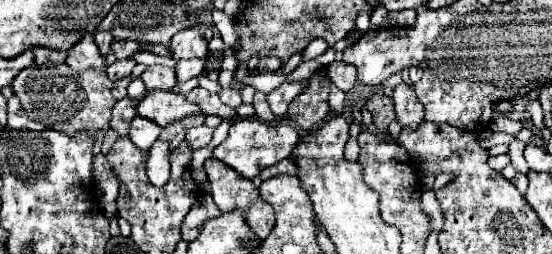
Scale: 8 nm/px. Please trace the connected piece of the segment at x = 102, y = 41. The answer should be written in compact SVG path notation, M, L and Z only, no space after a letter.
M98 31L98 33L94 35L94 41L96 41L96 45L100 47L100 53L102 53L102 55L106 55L106 53L110 51L112 35L110 35L110 31L108 31L108 33L106 33L106 31Z

